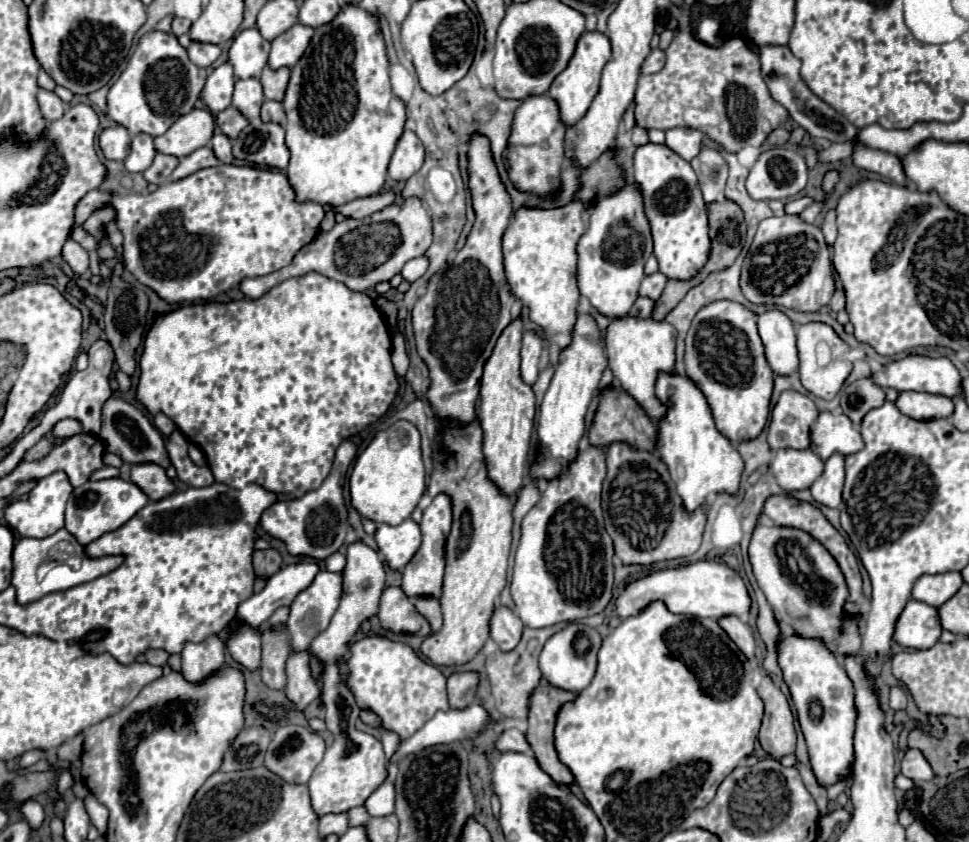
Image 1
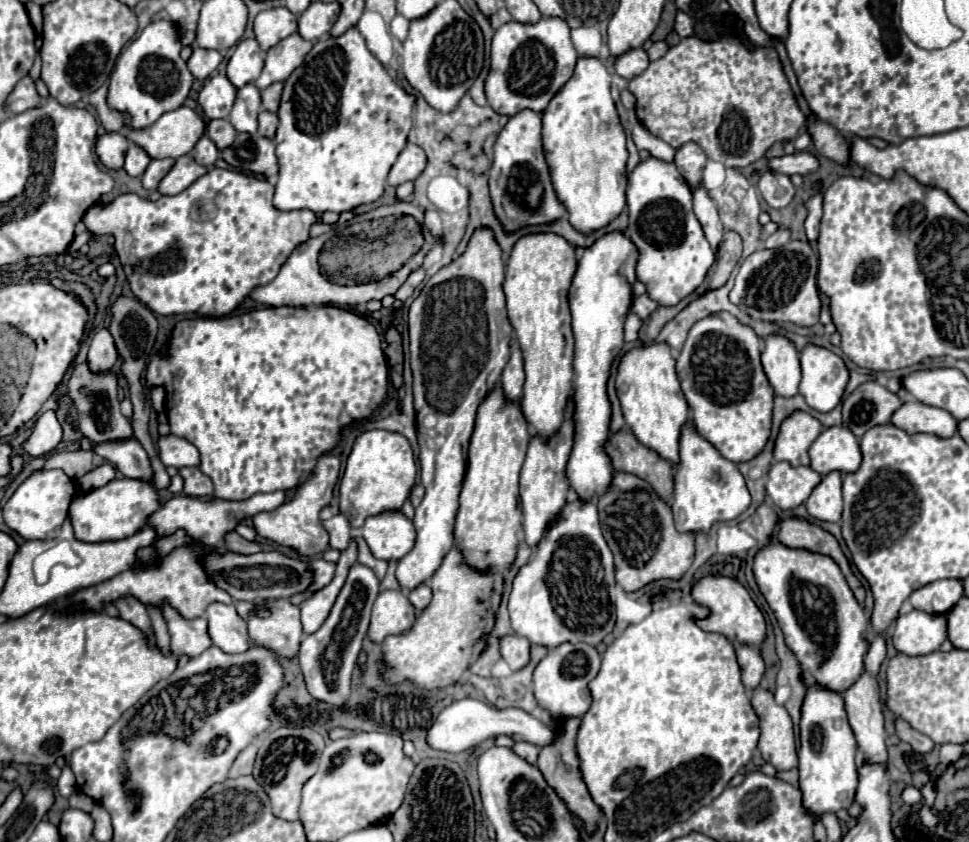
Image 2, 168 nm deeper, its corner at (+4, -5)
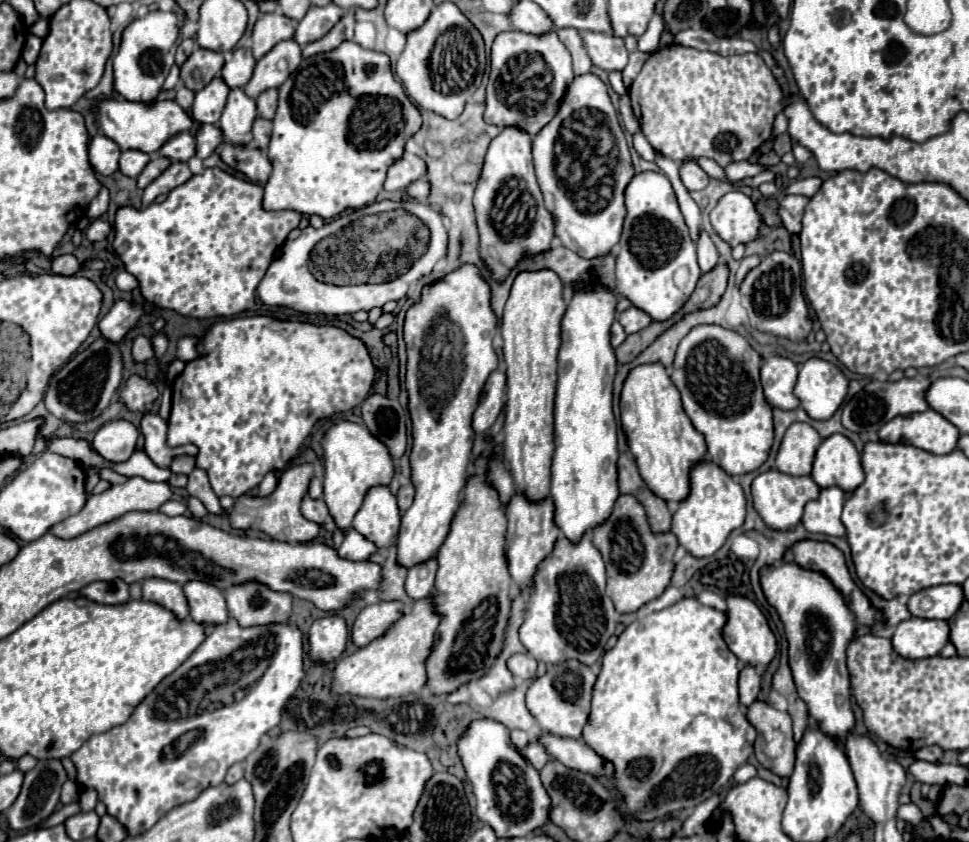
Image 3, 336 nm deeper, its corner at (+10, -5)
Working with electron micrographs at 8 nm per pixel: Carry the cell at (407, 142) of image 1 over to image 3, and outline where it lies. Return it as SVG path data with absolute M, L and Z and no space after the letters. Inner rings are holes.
M405 153L401 161L397 161L389 167L385 189L387 191L405 191L413 181L425 177L425 173L427 173L425 161L417 155Z

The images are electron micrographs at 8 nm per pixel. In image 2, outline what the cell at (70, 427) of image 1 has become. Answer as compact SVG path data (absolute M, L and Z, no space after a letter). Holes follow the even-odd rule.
M47 411L37 419L35 429L33 429L31 437L23 443L23 447L31 457L41 457L41 455L51 453L59 445L61 437L63 437L63 429L61 429L55 413Z

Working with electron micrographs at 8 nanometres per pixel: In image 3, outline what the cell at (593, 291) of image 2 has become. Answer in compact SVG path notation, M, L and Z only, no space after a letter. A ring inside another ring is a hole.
M593 287L585 291L575 289L573 299L563 315L561 333L563 343L559 349L559 379L555 397L555 455L551 465L551 501L555 505L555 525L561 529L565 539L571 543L581 541L581 537L593 531L609 513L619 497L617 487L617 425L611 409L613 401L613 379L617 371L617 361L613 347L609 343L609 327L615 319L615 295L605 287Z

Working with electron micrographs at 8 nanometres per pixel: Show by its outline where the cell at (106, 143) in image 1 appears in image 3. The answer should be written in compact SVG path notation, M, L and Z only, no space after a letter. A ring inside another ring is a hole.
M95 135L89 143L89 163L99 175L111 175L117 171L119 163L119 147L105 135Z

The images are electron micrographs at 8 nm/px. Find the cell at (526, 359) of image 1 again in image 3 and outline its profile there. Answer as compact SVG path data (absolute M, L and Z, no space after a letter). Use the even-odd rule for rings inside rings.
M493 371L489 375L489 379L487 379L487 383L483 387L483 393L479 397L479 405L477 405L475 413L473 413L473 423L471 425L473 425L475 433L487 431L495 423L499 411L503 409L505 383L507 383L505 373Z

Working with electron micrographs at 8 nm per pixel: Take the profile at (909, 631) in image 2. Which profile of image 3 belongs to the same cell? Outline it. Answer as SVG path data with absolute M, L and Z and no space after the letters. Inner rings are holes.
M911 617L897 625L893 647L905 659L935 657L949 643L949 623L937 619Z

